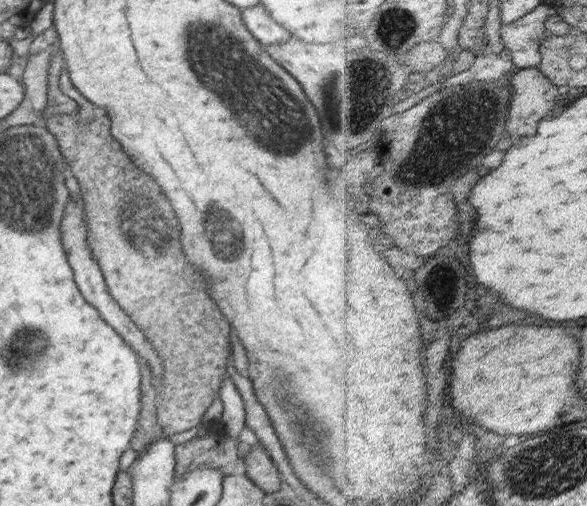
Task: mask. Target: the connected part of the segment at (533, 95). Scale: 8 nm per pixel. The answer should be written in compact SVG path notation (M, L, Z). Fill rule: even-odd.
M541 67L522 68L508 77L514 97L509 132L517 138L535 136L541 120L557 106L559 85Z

